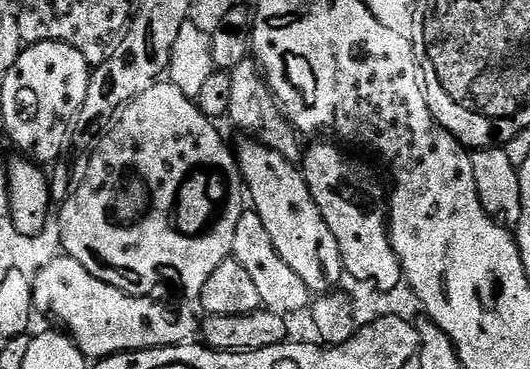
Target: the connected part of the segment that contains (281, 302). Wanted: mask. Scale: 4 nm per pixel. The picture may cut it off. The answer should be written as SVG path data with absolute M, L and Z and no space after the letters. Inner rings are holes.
M245 209L241 220L237 223L237 228L233 231L231 255L239 265L243 265L247 277L251 277L251 285L255 287L255 293L259 293L261 307L264 310L274 311L282 317L293 314L296 316L310 304L310 288L306 287L304 281L289 268L287 261L283 261L279 253L275 253L261 222L257 220L252 210Z

